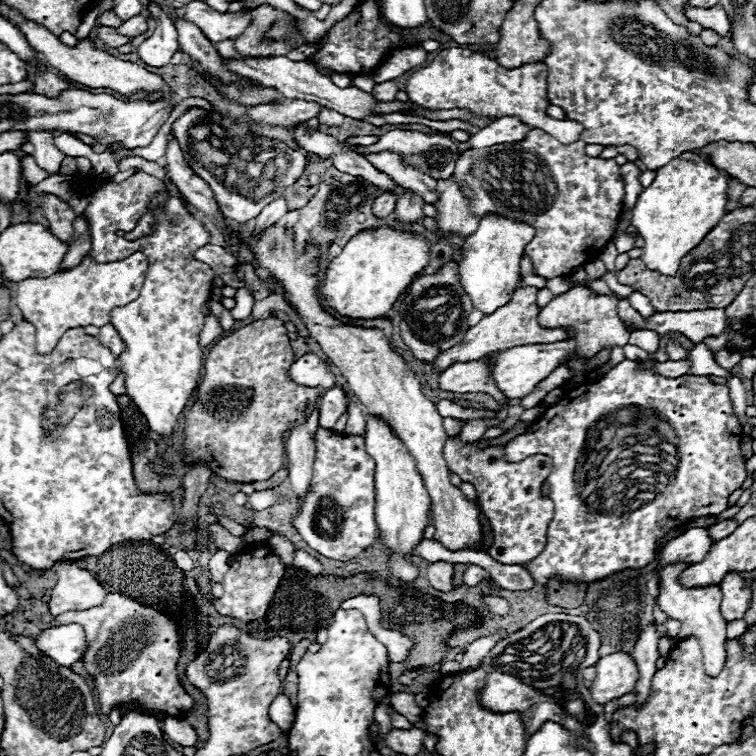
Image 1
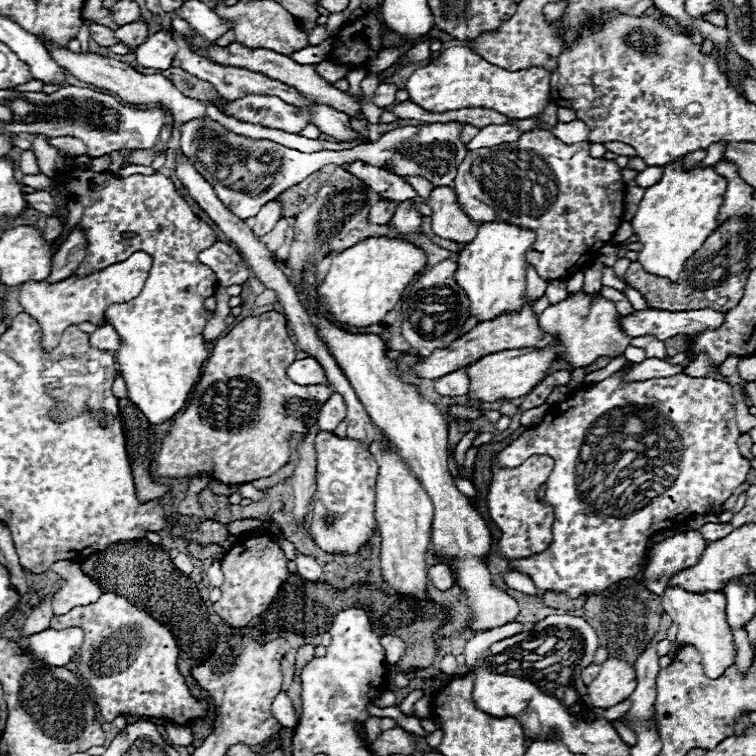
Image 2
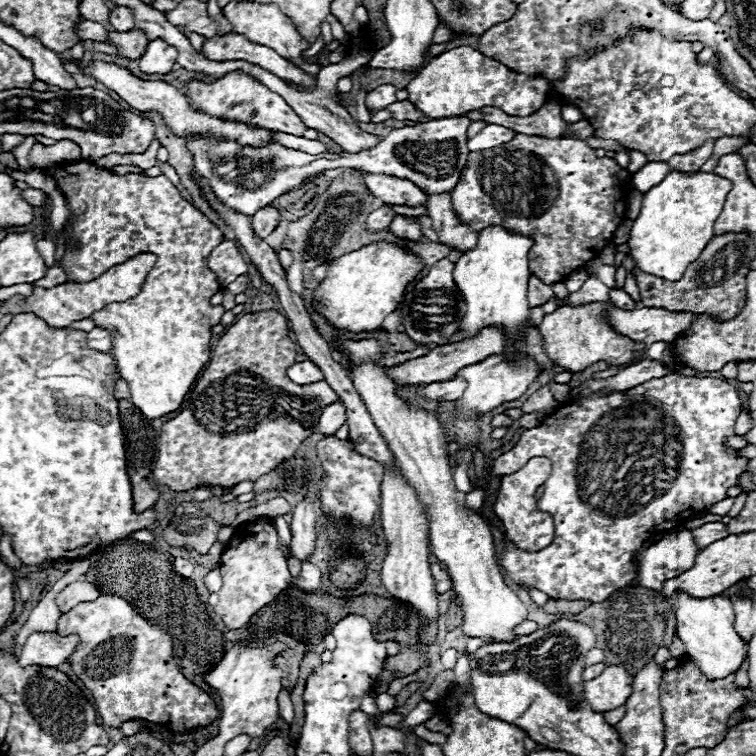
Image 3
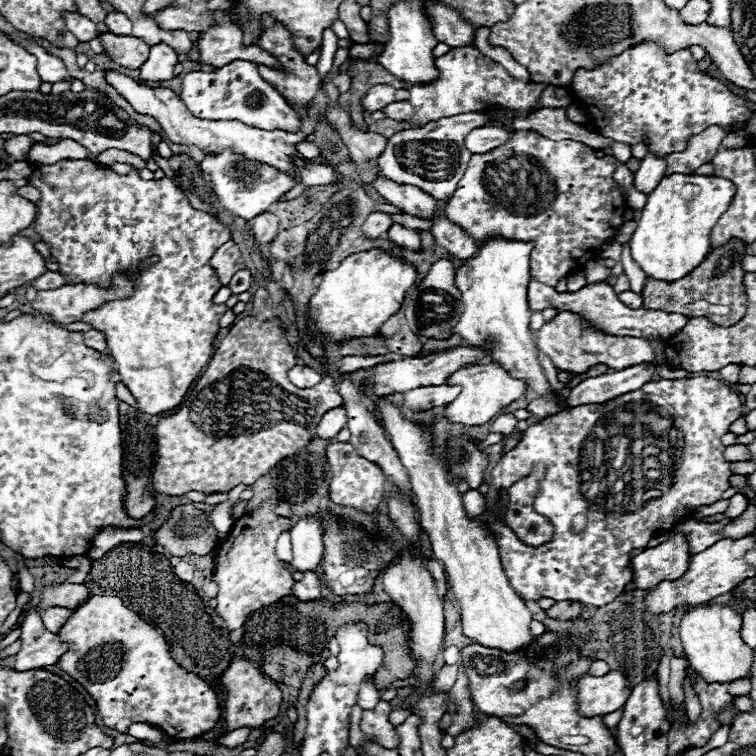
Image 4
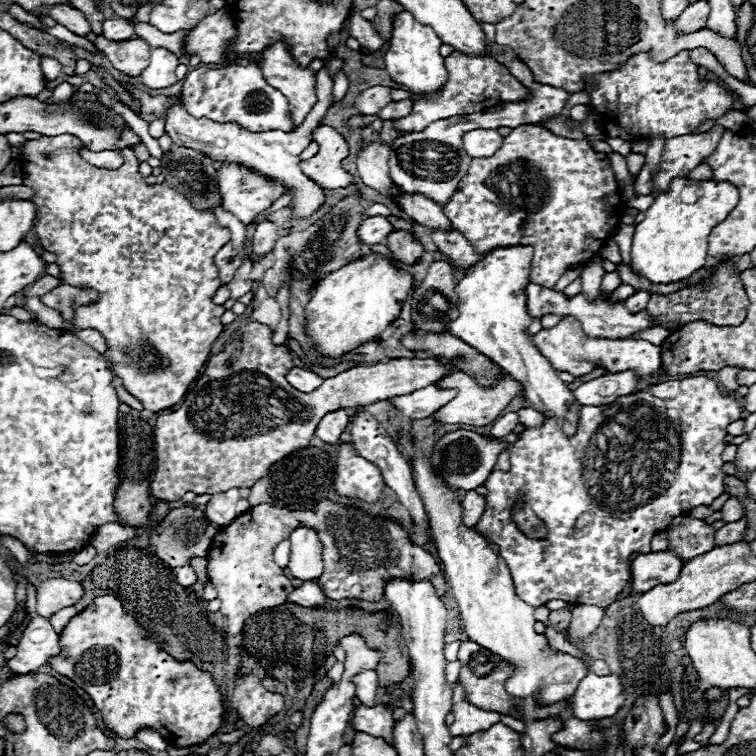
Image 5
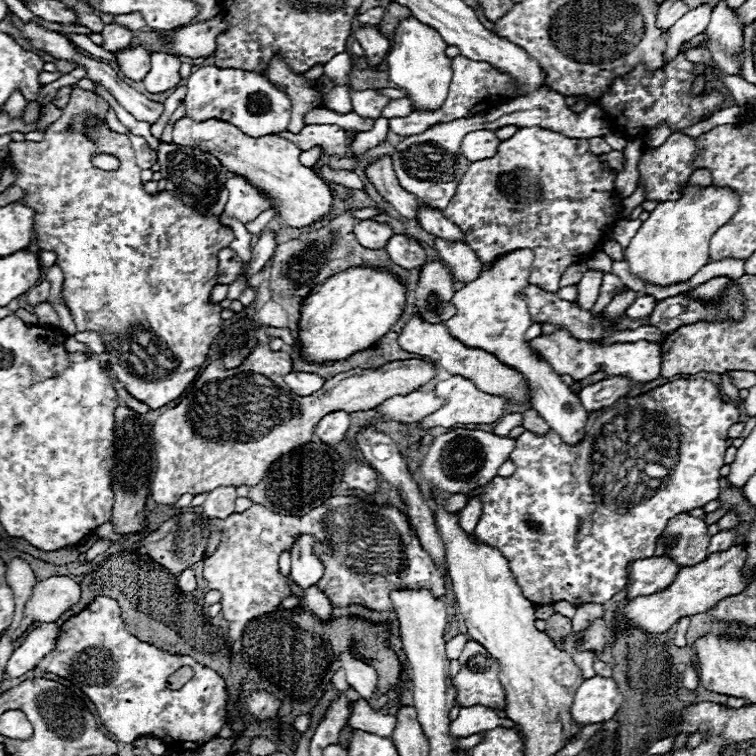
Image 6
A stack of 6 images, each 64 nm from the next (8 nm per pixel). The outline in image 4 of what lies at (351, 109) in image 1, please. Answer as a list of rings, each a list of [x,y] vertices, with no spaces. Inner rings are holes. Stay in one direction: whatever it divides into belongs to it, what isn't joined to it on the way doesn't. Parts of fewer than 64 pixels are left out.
[[[226,14],[228,20],[224,20],[222,26],[218,26],[214,20],[210,22],[210,28],[206,32],[200,32],[198,34],[198,50],[200,50],[200,56],[202,56],[202,62],[206,64],[212,64],[216,68],[224,66],[224,64],[230,64],[232,60],[252,60],[256,64],[276,64],[276,60],[272,60],[272,56],[268,52],[264,52],[260,46],[244,46],[242,44],[242,30],[230,20],[230,16]]]

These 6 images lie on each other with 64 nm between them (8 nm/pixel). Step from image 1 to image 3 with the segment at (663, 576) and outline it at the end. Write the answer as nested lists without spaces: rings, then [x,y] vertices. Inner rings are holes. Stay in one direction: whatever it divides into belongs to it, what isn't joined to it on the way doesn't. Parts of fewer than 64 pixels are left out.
[[[676,594],[670,604],[676,610],[678,620],[678,638],[686,646],[686,652],[694,658],[696,666],[708,680],[720,680],[730,674],[736,674],[742,662],[746,660],[748,644],[734,630],[734,608],[728,598],[714,596],[704,600],[692,600],[690,596]]]

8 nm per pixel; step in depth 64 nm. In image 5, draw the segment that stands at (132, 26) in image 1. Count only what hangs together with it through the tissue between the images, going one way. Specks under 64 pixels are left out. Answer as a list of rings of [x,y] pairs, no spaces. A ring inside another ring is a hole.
[[[96,36],[96,48],[104,52],[104,56],[112,62],[116,70],[128,76],[140,76],[142,70],[148,66],[150,46],[140,38],[112,44],[104,36]]]

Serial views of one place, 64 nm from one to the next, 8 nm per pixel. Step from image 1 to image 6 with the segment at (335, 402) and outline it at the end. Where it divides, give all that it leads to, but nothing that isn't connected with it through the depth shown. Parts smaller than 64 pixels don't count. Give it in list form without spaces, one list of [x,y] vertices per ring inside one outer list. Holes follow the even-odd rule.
[[[332,412],[316,424],[316,436],[326,444],[338,444],[340,440],[344,440],[348,426],[350,426],[348,412]]]

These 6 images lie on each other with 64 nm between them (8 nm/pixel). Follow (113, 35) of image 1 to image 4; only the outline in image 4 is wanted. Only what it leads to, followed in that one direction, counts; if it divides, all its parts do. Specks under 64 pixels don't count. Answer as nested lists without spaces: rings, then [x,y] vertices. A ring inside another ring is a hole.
[[[64,12],[64,22],[66,22],[66,30],[74,34],[80,42],[88,42],[90,38],[98,36],[96,24],[90,22],[86,16],[82,16],[80,12]]]

